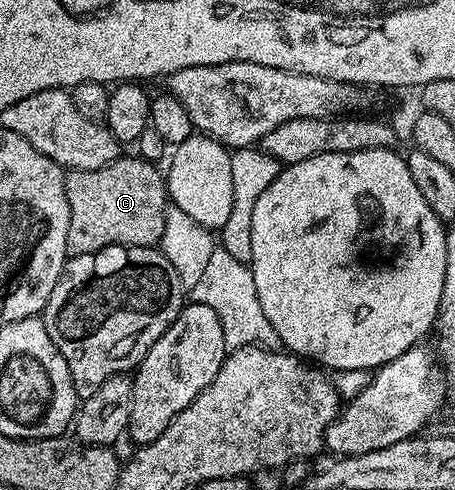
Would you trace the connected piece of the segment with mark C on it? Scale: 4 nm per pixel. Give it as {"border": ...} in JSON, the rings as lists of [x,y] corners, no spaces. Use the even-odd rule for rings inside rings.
{"border":[[[119,157],[100,169],[91,171],[65,172],[66,196],[68,197],[68,241],[66,254],[93,255],[105,247],[153,247],[157,248],[165,229],[165,217],[168,210],[166,194],[166,176],[153,162],[139,157],[125,159]]]}

